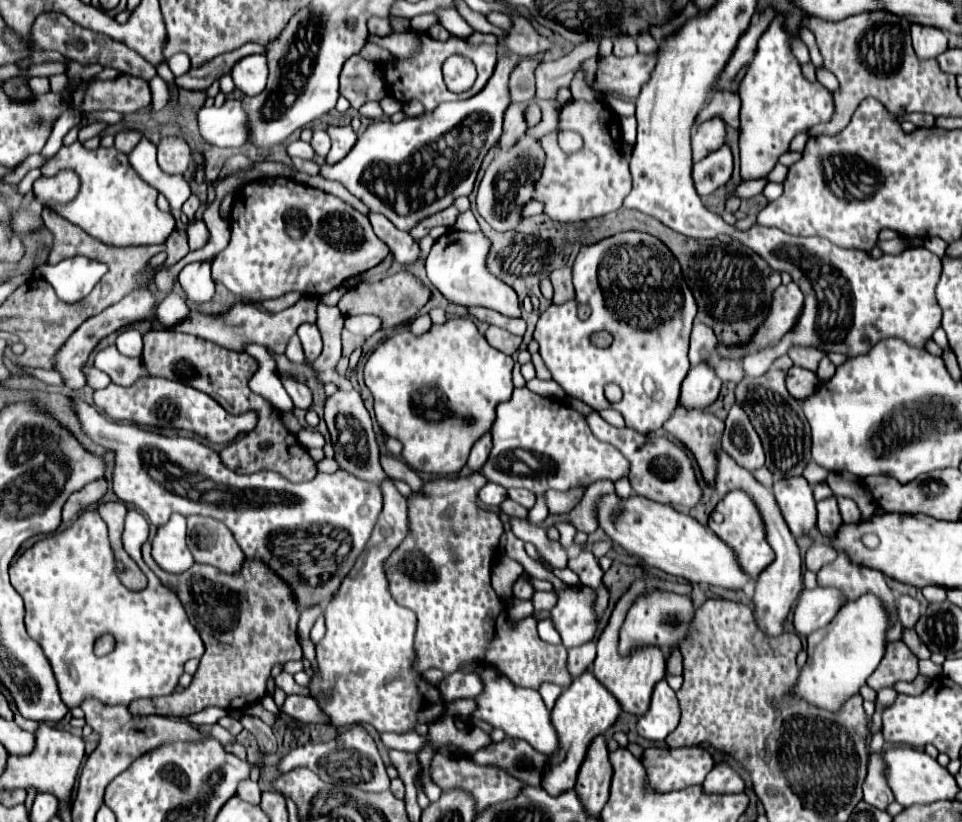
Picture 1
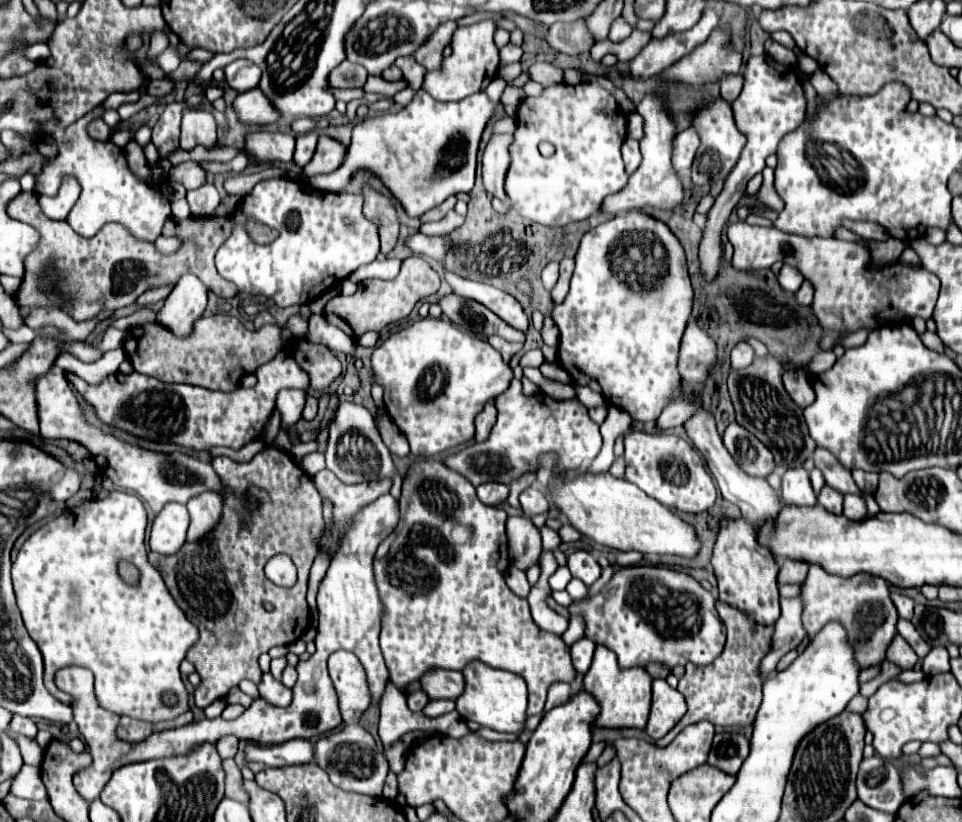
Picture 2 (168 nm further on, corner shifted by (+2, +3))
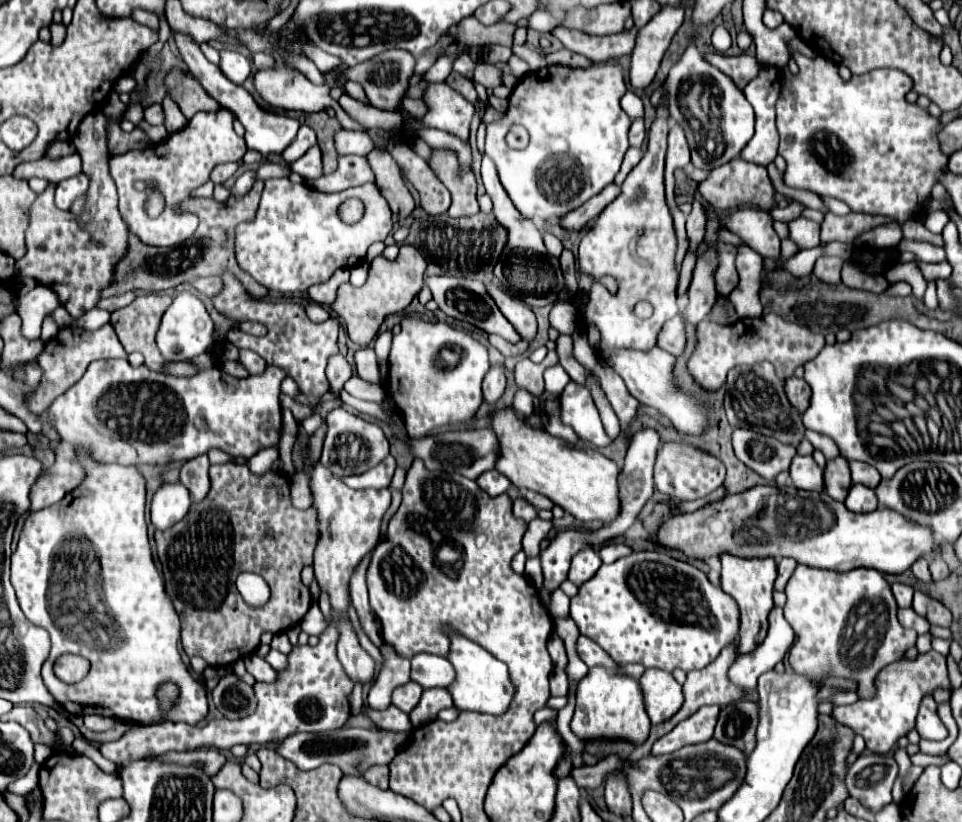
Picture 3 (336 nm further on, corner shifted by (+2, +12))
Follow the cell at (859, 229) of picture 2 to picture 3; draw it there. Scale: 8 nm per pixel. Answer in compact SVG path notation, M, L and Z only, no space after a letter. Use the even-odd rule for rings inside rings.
M822 198L822 200L824 200L824 204L828 206L828 210L830 210L832 214L836 214L836 216L846 216L846 214L852 212L852 210L848 210L848 204L844 204L844 202L836 200L836 198Z

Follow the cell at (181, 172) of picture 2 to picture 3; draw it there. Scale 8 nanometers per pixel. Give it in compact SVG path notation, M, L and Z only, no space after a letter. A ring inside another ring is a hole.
M220 164L220 166L216 166L216 168L212 170L210 180L212 180L214 184L222 184L222 182L226 182L232 174L236 174L236 170L238 170L238 164Z

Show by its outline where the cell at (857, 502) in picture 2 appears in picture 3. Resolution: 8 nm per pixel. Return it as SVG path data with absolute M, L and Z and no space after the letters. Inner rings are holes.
M852 484L848 498L846 498L846 508L852 512L872 512L878 508L874 490L864 486L864 484Z

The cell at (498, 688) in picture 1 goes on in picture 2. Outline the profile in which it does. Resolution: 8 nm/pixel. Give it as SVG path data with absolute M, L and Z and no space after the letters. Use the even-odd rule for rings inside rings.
M472 661L462 669L464 675L464 693L456 699L456 711L460 713L460 717L468 719L468 721L476 721L482 727L494 729L494 731L502 731L502 733L522 733L524 731L524 721L526 721L526 707L528 707L528 689L526 689L526 681L510 671L502 671L502 669L494 669L482 661Z

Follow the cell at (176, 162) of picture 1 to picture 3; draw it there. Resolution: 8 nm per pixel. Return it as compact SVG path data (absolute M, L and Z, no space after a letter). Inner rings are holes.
M152 104L144 110L144 120L152 126L160 126L164 124L164 110L162 110L162 104Z

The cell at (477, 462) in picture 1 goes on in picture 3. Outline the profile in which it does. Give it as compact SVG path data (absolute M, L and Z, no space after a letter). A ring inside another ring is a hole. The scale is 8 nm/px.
M492 366L492 370L486 374L484 378L484 402L488 406L494 406L498 402L498 398L504 394L504 386L506 386L506 376L504 376L504 368L502 366Z

